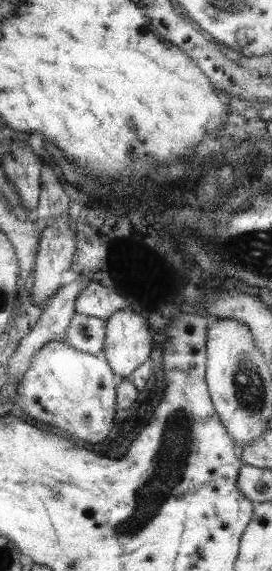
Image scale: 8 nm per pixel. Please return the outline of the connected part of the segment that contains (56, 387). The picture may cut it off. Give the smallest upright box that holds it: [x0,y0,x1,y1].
[20,339,115,443]

